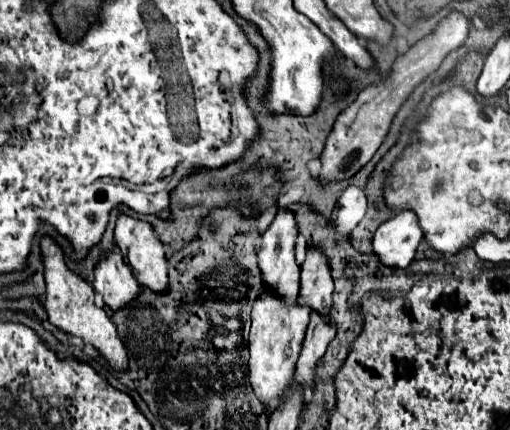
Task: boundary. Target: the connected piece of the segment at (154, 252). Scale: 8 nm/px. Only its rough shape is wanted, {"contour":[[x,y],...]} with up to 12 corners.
{"contour":[[117,217],[115,245],[137,281],[167,289],[167,257],[153,225]]}

